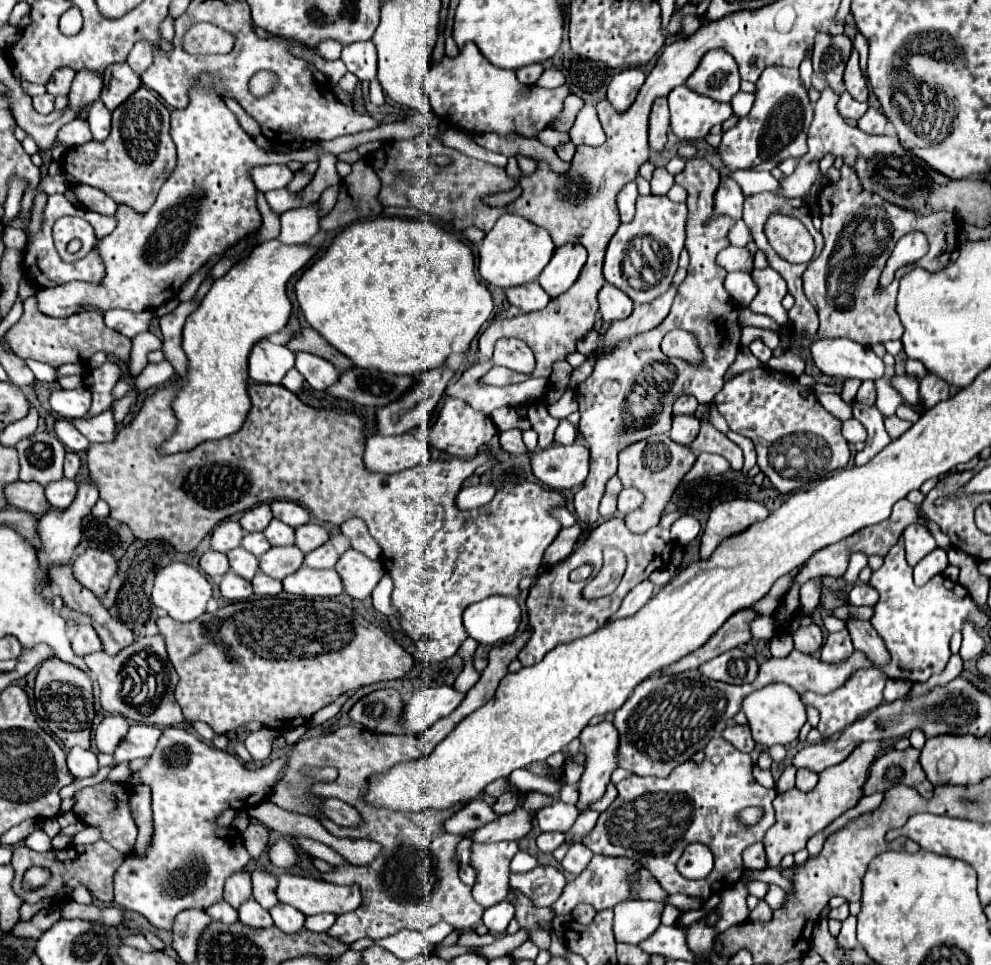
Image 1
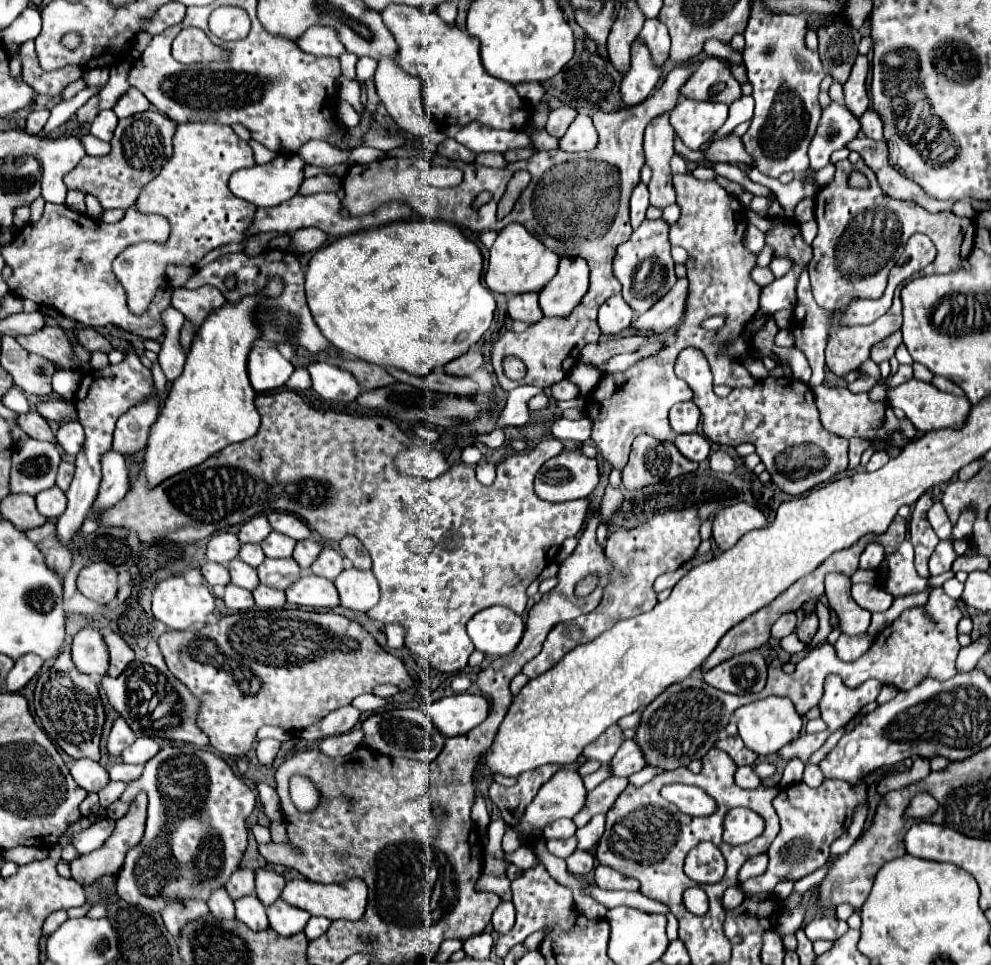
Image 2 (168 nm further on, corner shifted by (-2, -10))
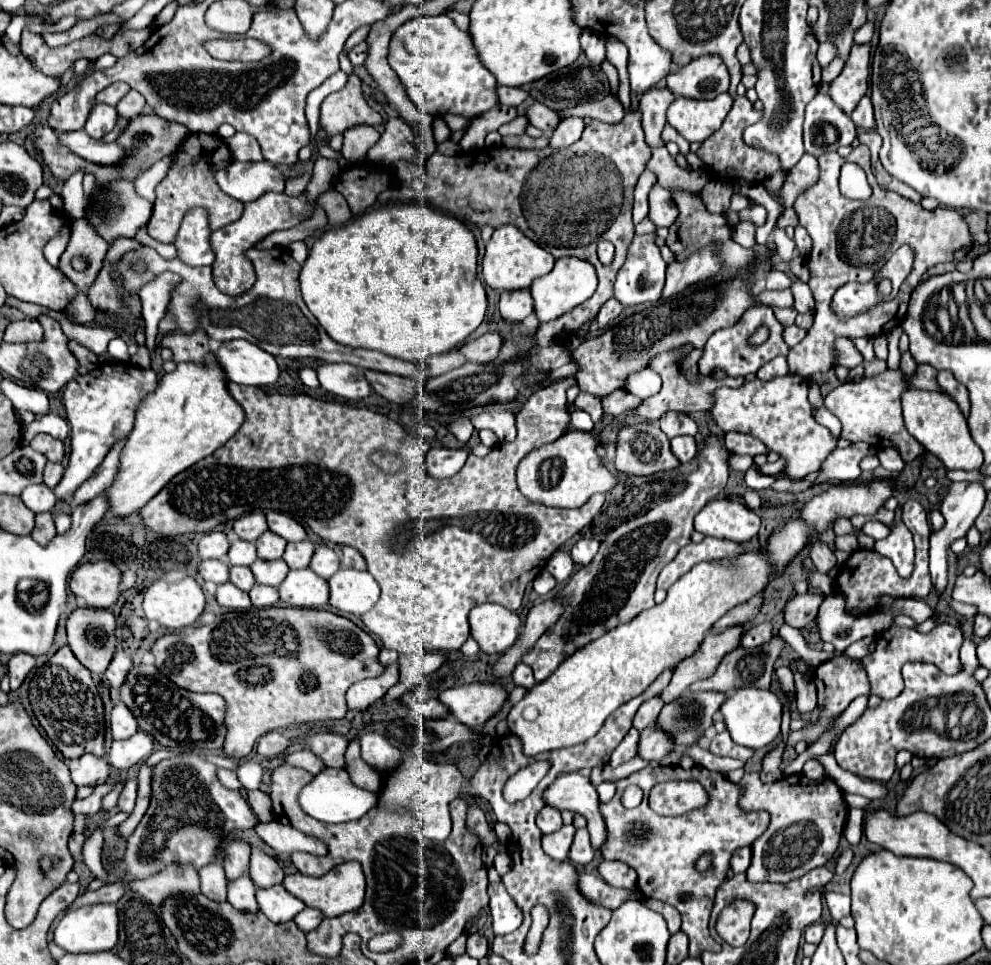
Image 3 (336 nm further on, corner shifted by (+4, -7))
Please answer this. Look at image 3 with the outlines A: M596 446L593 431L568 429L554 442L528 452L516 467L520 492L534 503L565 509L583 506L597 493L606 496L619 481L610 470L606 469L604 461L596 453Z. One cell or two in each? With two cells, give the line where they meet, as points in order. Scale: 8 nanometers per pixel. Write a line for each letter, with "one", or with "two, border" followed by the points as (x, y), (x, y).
A: one

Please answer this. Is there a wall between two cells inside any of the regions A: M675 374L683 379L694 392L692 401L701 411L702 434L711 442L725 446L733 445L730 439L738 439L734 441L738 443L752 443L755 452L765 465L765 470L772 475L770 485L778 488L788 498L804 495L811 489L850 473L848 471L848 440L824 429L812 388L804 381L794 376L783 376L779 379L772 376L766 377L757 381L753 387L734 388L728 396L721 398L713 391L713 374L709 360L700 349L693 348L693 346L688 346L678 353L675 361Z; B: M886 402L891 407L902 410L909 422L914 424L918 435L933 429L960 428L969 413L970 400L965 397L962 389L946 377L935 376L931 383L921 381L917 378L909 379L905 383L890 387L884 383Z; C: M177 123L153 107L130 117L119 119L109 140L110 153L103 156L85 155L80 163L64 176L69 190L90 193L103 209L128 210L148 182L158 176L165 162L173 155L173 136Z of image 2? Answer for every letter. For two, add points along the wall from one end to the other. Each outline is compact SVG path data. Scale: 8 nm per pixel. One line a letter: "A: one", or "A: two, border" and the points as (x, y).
A: one
B: two, border (930, 384), (944, 392), (964, 396)
C: one

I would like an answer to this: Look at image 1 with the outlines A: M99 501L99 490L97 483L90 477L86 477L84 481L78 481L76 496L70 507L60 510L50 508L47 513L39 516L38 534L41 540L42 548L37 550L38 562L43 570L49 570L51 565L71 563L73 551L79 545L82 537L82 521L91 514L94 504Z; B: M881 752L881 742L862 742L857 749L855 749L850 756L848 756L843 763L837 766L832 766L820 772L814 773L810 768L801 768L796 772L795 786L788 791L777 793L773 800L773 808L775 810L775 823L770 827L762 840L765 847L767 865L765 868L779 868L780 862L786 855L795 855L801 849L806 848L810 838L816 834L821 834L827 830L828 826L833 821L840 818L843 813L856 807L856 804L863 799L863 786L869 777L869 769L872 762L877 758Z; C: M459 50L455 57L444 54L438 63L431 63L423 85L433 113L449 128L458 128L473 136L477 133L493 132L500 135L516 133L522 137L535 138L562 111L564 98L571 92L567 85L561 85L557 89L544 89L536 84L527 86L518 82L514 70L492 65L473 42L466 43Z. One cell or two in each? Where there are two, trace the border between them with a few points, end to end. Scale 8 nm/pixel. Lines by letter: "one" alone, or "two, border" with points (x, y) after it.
A: one
B: two, border (819, 774), (816, 784), (810, 790), (804, 791), (795, 786)
C: one

